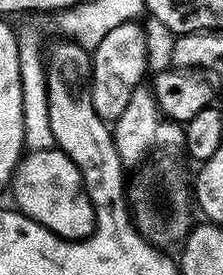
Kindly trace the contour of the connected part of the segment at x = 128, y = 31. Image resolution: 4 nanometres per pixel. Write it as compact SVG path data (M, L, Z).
M139 21L119 24L102 37L102 42L90 54L92 107L96 115L109 124L115 123L116 118L122 116L130 96L138 88L140 76L148 66L148 42L144 39L144 30L140 25Z

